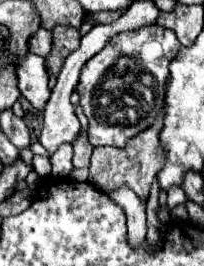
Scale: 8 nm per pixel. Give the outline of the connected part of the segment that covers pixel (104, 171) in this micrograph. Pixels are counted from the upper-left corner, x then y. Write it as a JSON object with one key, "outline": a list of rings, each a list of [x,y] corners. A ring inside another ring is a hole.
{"outline":[[[165,105],[159,109],[155,123],[151,127],[143,129],[141,133],[137,133],[135,137],[131,137],[125,147],[121,147],[121,149],[119,147],[95,147],[93,157],[91,157],[91,167],[89,167],[89,181],[95,183],[95,187],[99,187],[101,191],[119,189],[119,187],[127,185],[127,187],[135,189],[135,193],[139,193],[139,197],[147,199],[153,177],[159,173],[159,169],[165,163],[163,161],[165,149],[159,141],[159,133],[163,129],[163,119],[165,119]]]}

